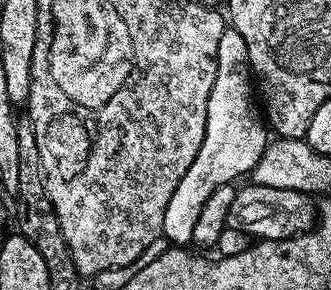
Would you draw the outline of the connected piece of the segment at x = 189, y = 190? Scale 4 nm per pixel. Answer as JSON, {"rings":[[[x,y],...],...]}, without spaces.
{"rings":[[[226,27],[223,39],[219,39],[215,83],[211,83],[211,99],[207,99],[207,127],[199,155],[195,155],[195,163],[187,167],[187,175],[179,179],[179,187],[175,187],[171,200],[167,203],[167,211],[163,211],[161,231],[174,246],[185,247],[192,242],[195,222],[203,212],[207,199],[211,199],[211,194],[219,191],[219,187],[236,182],[236,177],[241,177],[244,173],[245,176],[252,174],[255,163],[259,163],[265,146],[271,140],[255,100],[254,81],[243,35]]]}

